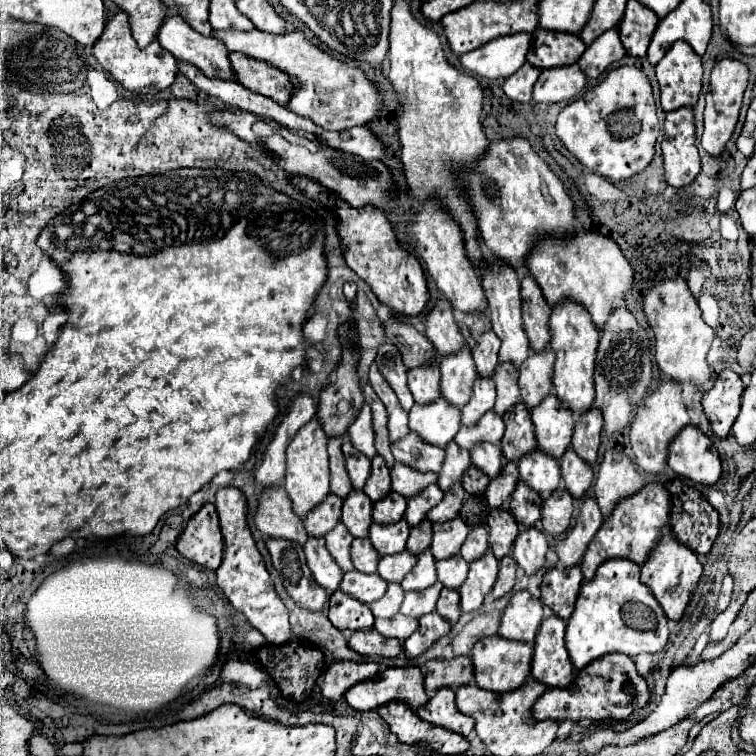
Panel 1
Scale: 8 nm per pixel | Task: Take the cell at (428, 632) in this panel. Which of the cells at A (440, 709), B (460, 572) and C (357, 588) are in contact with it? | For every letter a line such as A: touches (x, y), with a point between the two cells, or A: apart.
A: apart
B: apart
C: apart

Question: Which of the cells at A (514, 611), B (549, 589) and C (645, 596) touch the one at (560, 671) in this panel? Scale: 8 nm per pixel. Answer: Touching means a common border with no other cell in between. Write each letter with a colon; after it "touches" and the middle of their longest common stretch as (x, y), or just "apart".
A: touches (537, 631)
B: touches (560, 617)
C: touches (566, 649)

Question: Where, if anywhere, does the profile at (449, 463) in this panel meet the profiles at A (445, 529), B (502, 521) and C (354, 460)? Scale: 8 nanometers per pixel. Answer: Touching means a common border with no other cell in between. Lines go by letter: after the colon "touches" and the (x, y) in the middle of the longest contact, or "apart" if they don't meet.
A: apart
B: apart
C: apart

